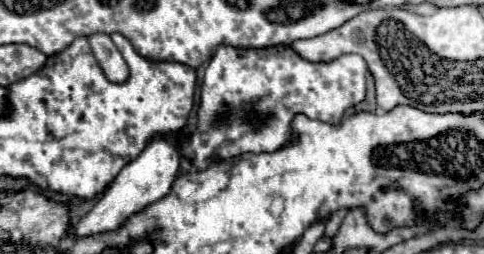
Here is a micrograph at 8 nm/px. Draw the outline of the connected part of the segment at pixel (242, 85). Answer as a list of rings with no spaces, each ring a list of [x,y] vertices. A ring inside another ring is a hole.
[[[221,45],[211,57],[199,103],[199,123],[193,137],[219,137],[215,141],[185,141],[181,155],[195,159],[199,169],[205,169],[209,161],[221,157],[237,157],[243,151],[277,151],[291,137],[289,121],[293,113],[305,113],[307,117],[321,119],[325,123],[337,123],[347,109],[365,99],[365,75],[367,65],[361,55],[343,55],[329,63],[311,63],[299,57],[287,45],[275,45],[265,49],[237,49]],[[229,107],[233,113],[223,127],[213,125],[219,111]]]

